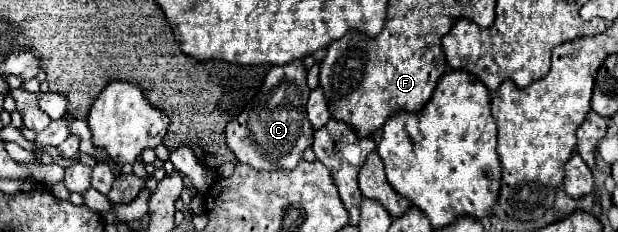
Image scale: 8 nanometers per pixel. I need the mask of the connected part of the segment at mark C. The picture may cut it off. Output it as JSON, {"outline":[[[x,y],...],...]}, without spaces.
{"outline":[[[300,60],[270,68],[258,96],[252,100],[252,108],[240,112],[240,116],[226,126],[226,144],[238,162],[256,170],[296,168],[304,150],[312,146],[314,140],[314,132],[306,116],[308,96],[310,92],[306,86],[306,70]]]}

